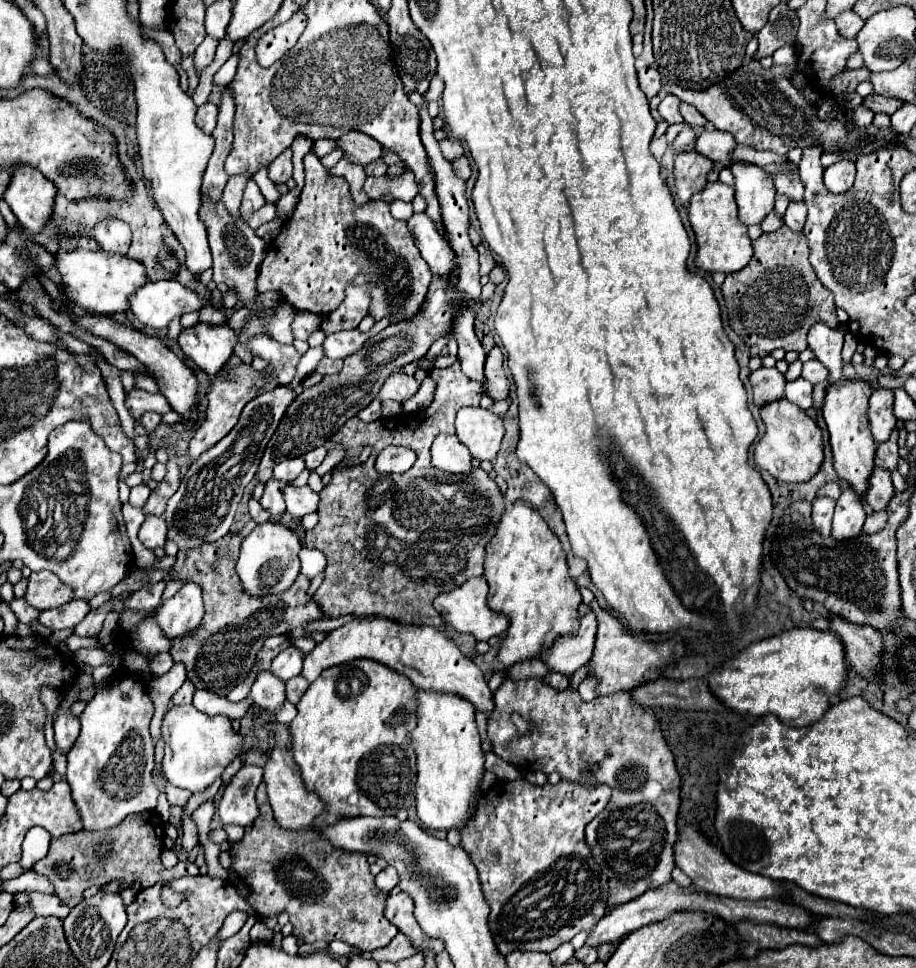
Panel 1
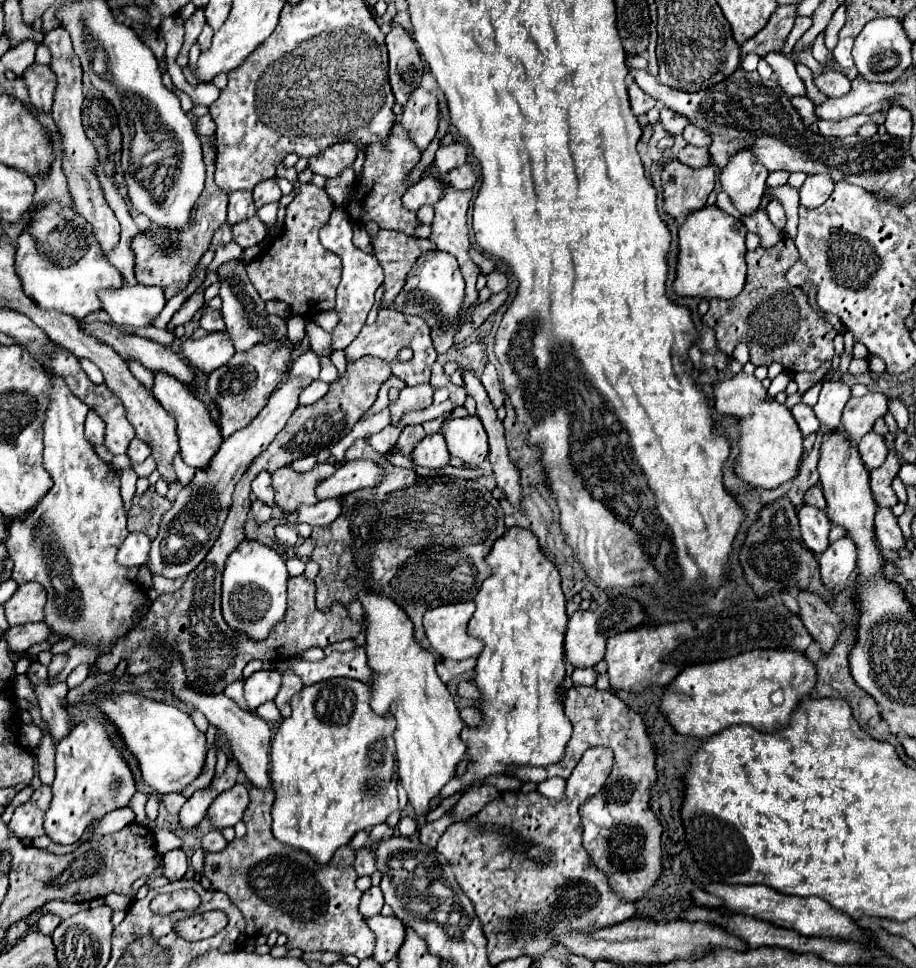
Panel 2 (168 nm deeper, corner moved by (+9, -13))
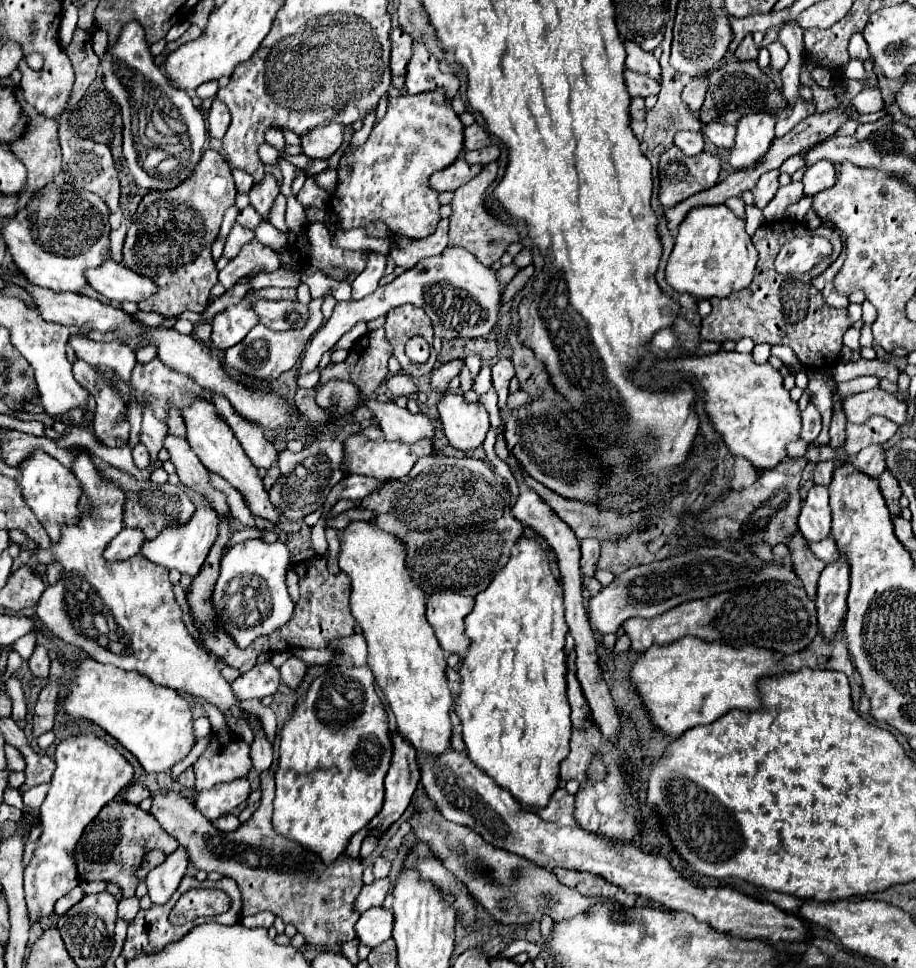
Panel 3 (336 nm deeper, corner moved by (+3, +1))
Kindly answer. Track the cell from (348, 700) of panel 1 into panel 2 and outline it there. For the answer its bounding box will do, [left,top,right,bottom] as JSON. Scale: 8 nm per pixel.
[270,679,398,865]

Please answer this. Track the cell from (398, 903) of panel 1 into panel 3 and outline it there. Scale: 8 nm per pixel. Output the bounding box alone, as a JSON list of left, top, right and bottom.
[356,907,394,947]

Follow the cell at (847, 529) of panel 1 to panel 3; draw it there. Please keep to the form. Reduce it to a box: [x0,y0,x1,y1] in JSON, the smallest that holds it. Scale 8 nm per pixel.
[816,553,850,637]

